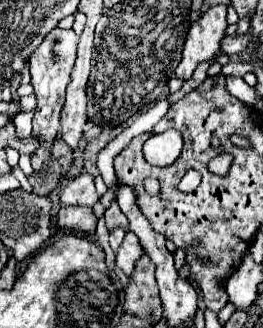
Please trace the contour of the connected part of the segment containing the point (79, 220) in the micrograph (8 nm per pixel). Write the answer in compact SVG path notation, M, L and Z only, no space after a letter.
M61 206L57 220L63 228L73 228L87 234L93 234L97 226L97 216L89 206Z

